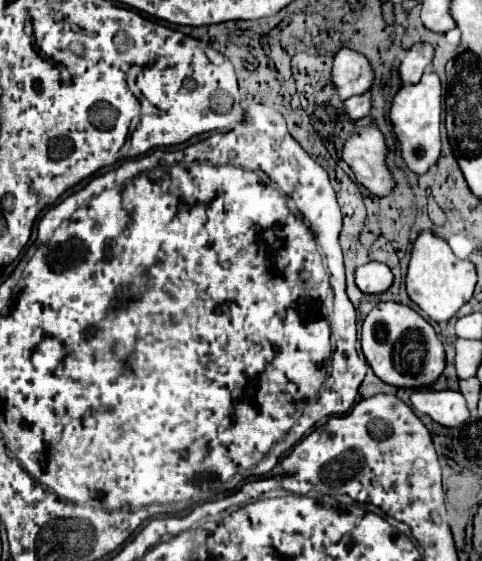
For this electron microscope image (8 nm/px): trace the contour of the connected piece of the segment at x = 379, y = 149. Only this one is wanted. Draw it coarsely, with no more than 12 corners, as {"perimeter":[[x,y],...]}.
{"perimeter":[[355,129],[345,163],[373,195],[387,197],[395,177],[383,133]]}

